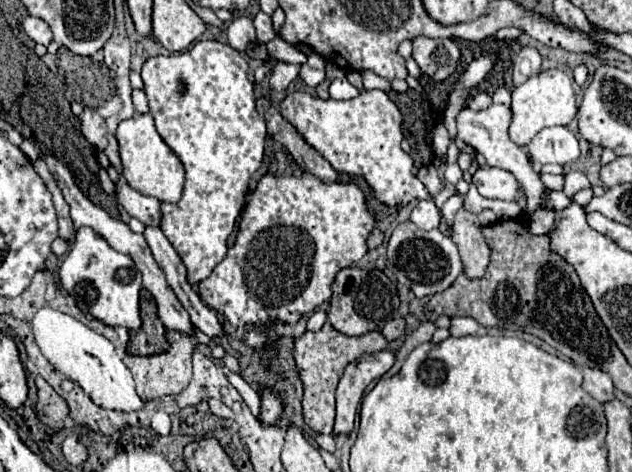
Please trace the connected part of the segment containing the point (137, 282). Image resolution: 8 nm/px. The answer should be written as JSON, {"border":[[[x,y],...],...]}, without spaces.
{"border":[[[84,226],[76,232],[76,242],[68,252],[60,268],[60,282],[64,290],[74,298],[82,312],[90,312],[94,318],[108,326],[124,326],[128,330],[140,328],[140,288],[142,276],[134,260],[126,254],[116,252],[100,234]]]}

